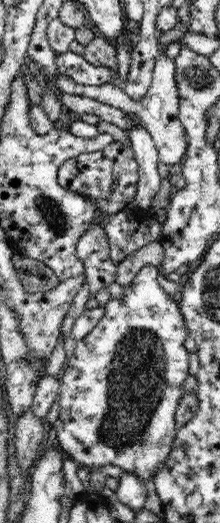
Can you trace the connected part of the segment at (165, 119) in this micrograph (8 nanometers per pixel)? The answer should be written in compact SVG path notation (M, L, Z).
M161 53L157 57L151 85L147 95L141 101L135 101L121 95L118 85L113 83L104 83L98 86L81 85L70 77L59 75L56 77L56 84L60 92L90 97L106 105L111 105L111 107L118 107L129 115L137 116L139 120L143 121L146 130L154 141L157 152L159 152L159 161L168 164L169 167L183 161L188 144L185 142L185 128L179 120L179 88L177 88L177 82L175 82L175 62L165 53Z

